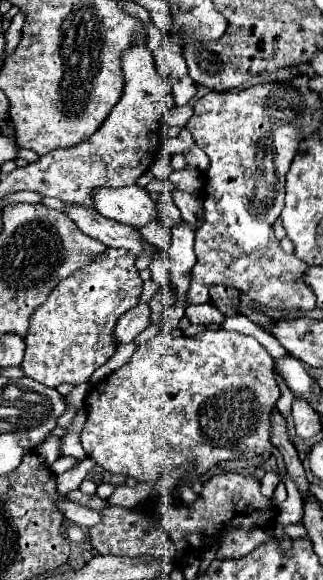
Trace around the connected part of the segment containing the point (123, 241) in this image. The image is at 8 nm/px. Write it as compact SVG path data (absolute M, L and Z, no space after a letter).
M70 205L64 213L78 225L82 233L102 241L106 247L116 247L116 249L122 247L134 257L140 257L142 253L146 253L146 239L134 227L108 221L98 211L84 209L82 205Z

